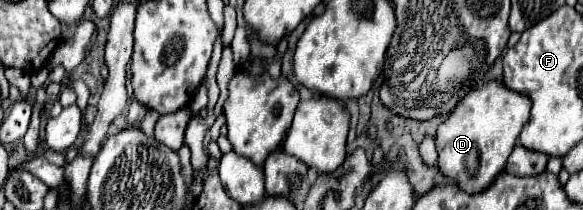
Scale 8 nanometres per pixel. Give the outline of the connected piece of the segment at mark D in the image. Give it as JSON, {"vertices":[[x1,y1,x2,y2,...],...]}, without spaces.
{"vertices":[[489,80,481,86,473,86,455,106,445,122,437,130,437,166,441,172,465,192,481,192,489,182,505,168,509,154,515,148,521,126,529,118,529,98,507,90,501,80]]}

